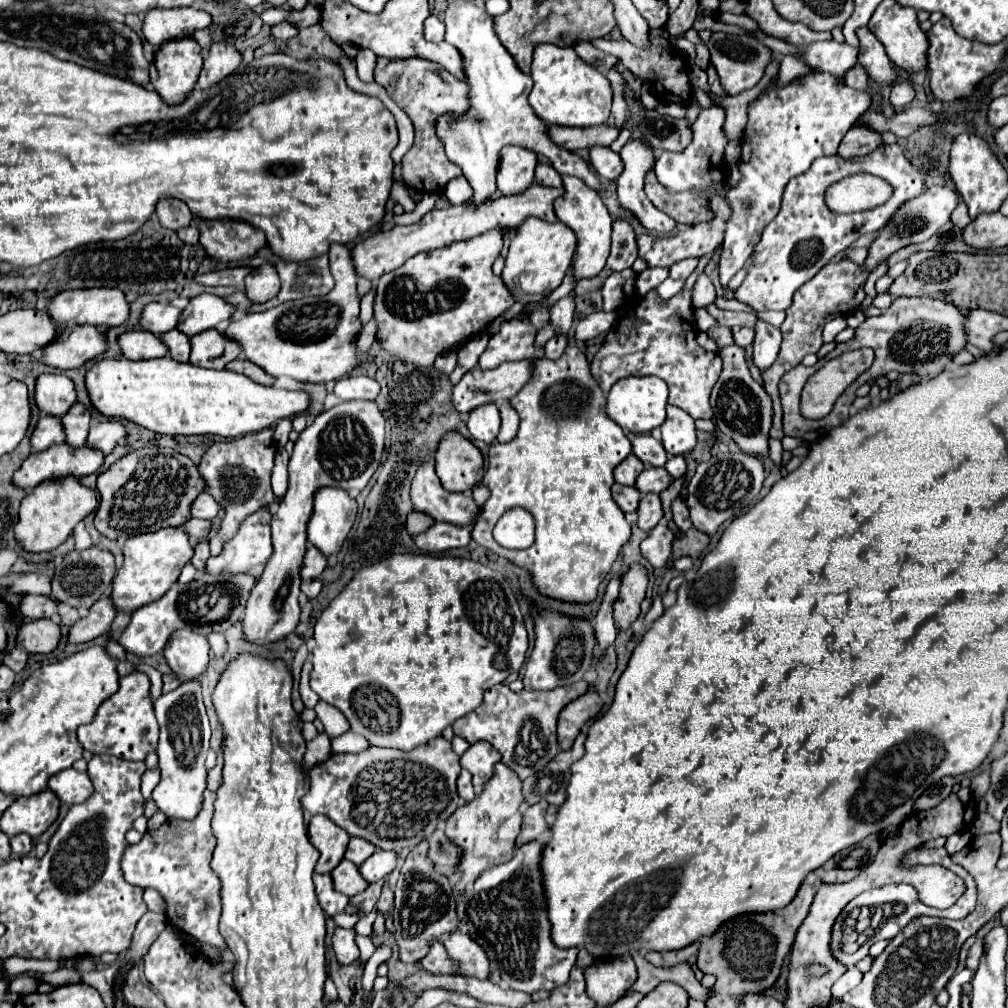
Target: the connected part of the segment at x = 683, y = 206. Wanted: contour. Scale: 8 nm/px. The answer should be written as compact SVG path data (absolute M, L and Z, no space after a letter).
M650 170L644 178L644 192L648 200L676 222L684 226L696 226L700 222L708 222L714 218L712 210L708 208L708 192L668 192L656 178L654 170Z

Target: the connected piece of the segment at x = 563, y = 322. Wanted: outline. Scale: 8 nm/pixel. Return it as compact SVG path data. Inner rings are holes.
M566 296L560 298L552 308L550 308L550 324L556 330L556 334L566 336L570 326L572 326L572 316L574 316L574 298Z

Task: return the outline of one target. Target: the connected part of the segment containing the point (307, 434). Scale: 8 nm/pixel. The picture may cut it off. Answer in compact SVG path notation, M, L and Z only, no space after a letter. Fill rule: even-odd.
M348 400L326 412L320 412L314 422L300 432L290 456L290 486L272 516L272 544L274 554L250 592L244 616L246 640L268 644L282 640L298 624L300 606L300 568L306 552L306 522L312 516L314 492L322 486L336 486L344 490L362 490L376 472L386 442L386 420L376 400Z

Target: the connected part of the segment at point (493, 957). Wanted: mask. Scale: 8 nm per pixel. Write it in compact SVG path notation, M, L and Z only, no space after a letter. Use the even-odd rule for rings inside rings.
M538 842L520 846L512 860L484 870L472 886L456 896L458 928L480 944L490 966L500 972L506 988L526 994L554 990L568 982L578 954L576 948L560 950L550 940L548 918L544 916L544 890L540 884L540 852L542 844Z

